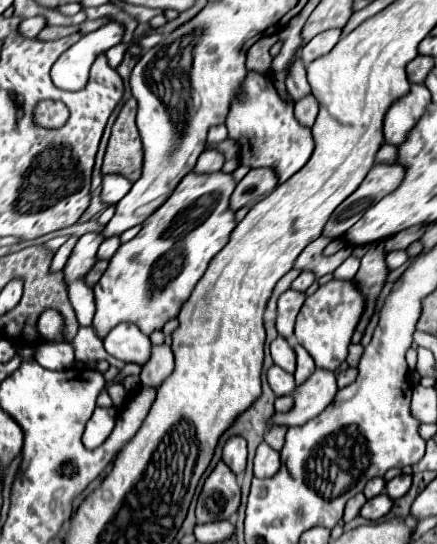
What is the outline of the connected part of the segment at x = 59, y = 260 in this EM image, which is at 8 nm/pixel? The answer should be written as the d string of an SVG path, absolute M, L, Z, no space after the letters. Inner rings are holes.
M69 238L69 240L55 252L53 262L51 262L51 266L49 266L51 272L59 272L59 270L65 266L65 262L67 262L67 258L69 258L69 254L71 254L75 242L77 242L77 238Z

